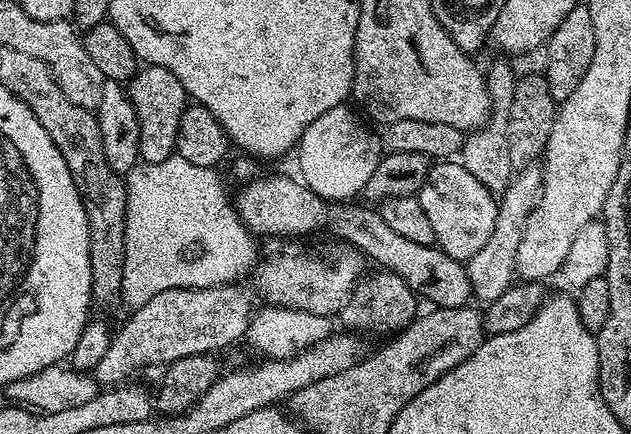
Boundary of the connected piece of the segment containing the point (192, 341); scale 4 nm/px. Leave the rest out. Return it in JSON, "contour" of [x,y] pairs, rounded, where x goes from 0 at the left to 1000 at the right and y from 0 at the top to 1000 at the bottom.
{"contour":[[[376,650],[347,652],[342,661],[287,661],[285,666],[266,666],[260,675],[247,675],[235,703],[217,710],[212,726],[193,756],[179,765],[171,813],[158,823],[158,832],[149,843],[146,864],[157,885],[187,887],[200,871],[198,864],[211,859],[217,846],[236,848],[239,839],[268,841],[285,823],[300,818],[331,818],[345,813],[350,800],[358,800],[384,772],[391,770],[399,714],[396,717],[396,680],[387,664],[377,661]]]}

